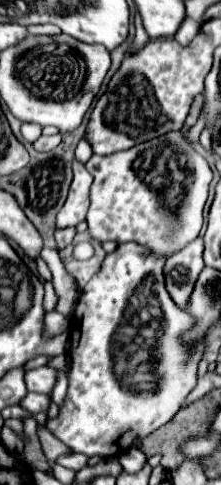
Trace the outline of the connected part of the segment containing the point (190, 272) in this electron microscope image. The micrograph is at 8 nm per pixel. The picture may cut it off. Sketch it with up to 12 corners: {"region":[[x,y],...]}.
{"region":[[203,237],[167,259],[165,281],[185,309],[203,269]]}

